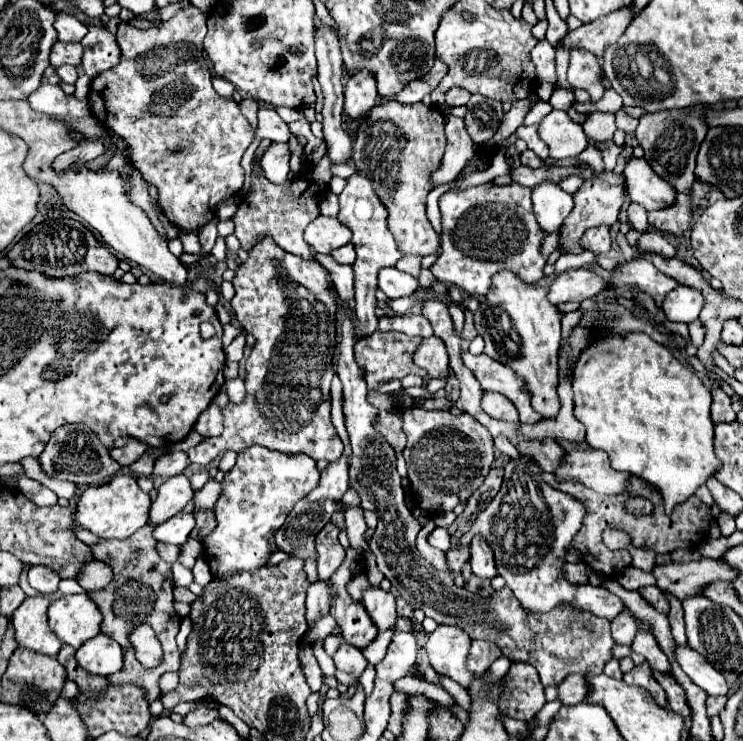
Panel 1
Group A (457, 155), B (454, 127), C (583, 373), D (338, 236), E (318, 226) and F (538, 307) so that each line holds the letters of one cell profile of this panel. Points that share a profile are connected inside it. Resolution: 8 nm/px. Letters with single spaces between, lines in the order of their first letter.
A B
C
D E
F

